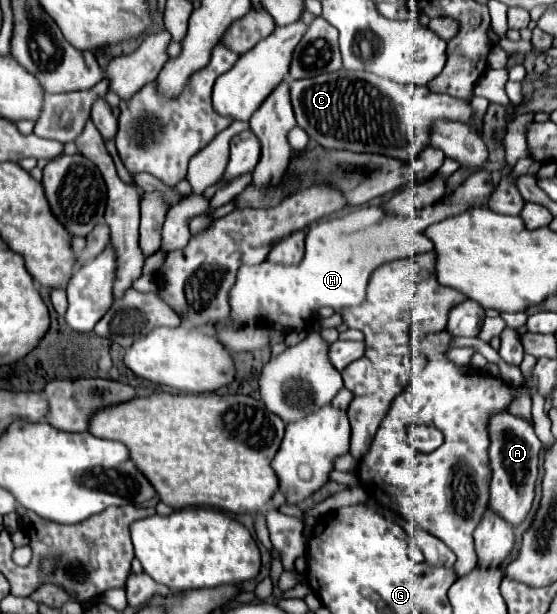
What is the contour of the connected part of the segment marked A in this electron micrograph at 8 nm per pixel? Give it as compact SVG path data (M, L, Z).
M509 412L495 414L489 422L489 438L491 438L491 448L489 448L489 460L491 460L491 498L489 498L489 508L497 516L501 516L505 522L509 522L513 528L519 526L533 504L535 498L535 482L539 476L539 450L541 442L535 436L535 430L529 422L515 418Z

